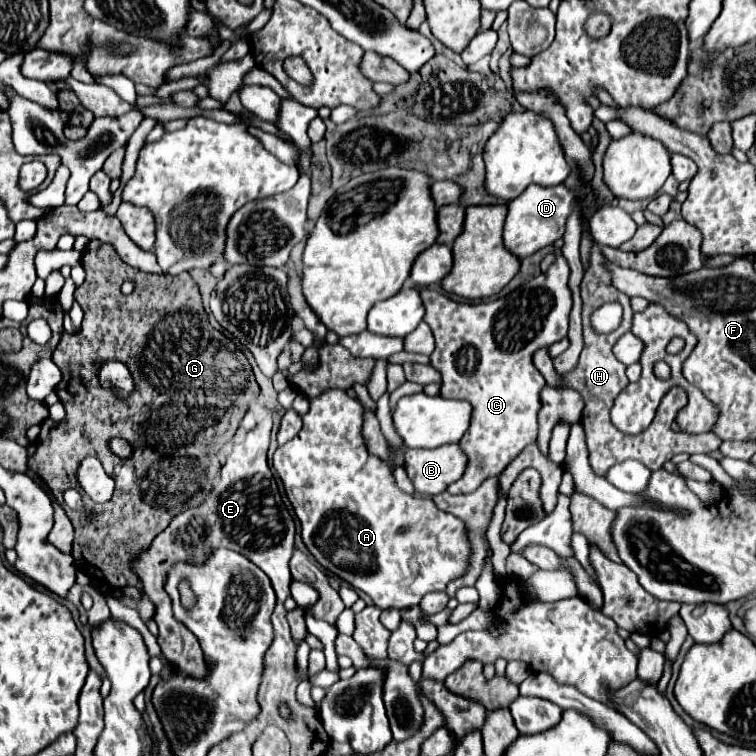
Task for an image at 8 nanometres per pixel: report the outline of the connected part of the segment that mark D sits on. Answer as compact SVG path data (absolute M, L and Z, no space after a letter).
M531 184L529 190L525 190L525 194L517 196L509 204L509 214L507 214L505 230L503 230L505 248L509 252L513 252L515 258L523 260L523 258L535 254L537 250L559 240L565 232L565 222L567 222L567 216L571 214L573 200L575 200L575 196L571 190L567 190L565 184L551 186L551 188Z

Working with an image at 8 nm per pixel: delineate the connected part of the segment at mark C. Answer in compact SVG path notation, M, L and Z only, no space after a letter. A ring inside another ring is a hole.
M557 254L557 260L545 274L497 300L463 304L441 292L421 288L419 294L425 306L423 320L435 336L431 364L443 374L439 396L467 400L473 406L471 426L459 442L467 456L467 468L447 492L469 494L477 490L485 478L499 476L527 444L537 440L541 390L547 382L533 368L533 354L567 336L571 310L567 280L567 260Z

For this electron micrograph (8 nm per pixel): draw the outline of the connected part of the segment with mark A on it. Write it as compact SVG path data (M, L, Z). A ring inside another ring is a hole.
M325 390L321 392L319 396L311 398L309 400L309 412L303 416L303 428L301 432L289 442L289 444L283 444L275 450L273 454L273 468L275 472L279 474L283 486L285 486L285 492L287 492L287 498L301 522L301 534L303 534L303 542L305 546L309 548L309 552L315 556L315 560L327 568L329 572L341 576L345 582L349 582L353 588L357 590L363 590L377 608L381 610L389 610L389 608L395 608L395 610L401 610L401 608L409 608L413 604L419 604L419 600L429 594L429 592L439 592L439 590L445 590L445 586L459 578L461 574L465 574L465 568L467 568L467 558L469 558L469 542L467 542L467 536L465 536L465 524L449 514L449 512L443 512L435 506L435 502L431 498L423 498L423 496L409 496L409 494L403 494L397 486L395 486L395 478L393 478L393 472L389 468L389 464L377 456L371 456L365 448L365 442L363 442L363 436L361 436L361 422L363 422L363 408L361 404L355 400L355 398L349 398L345 390Z

